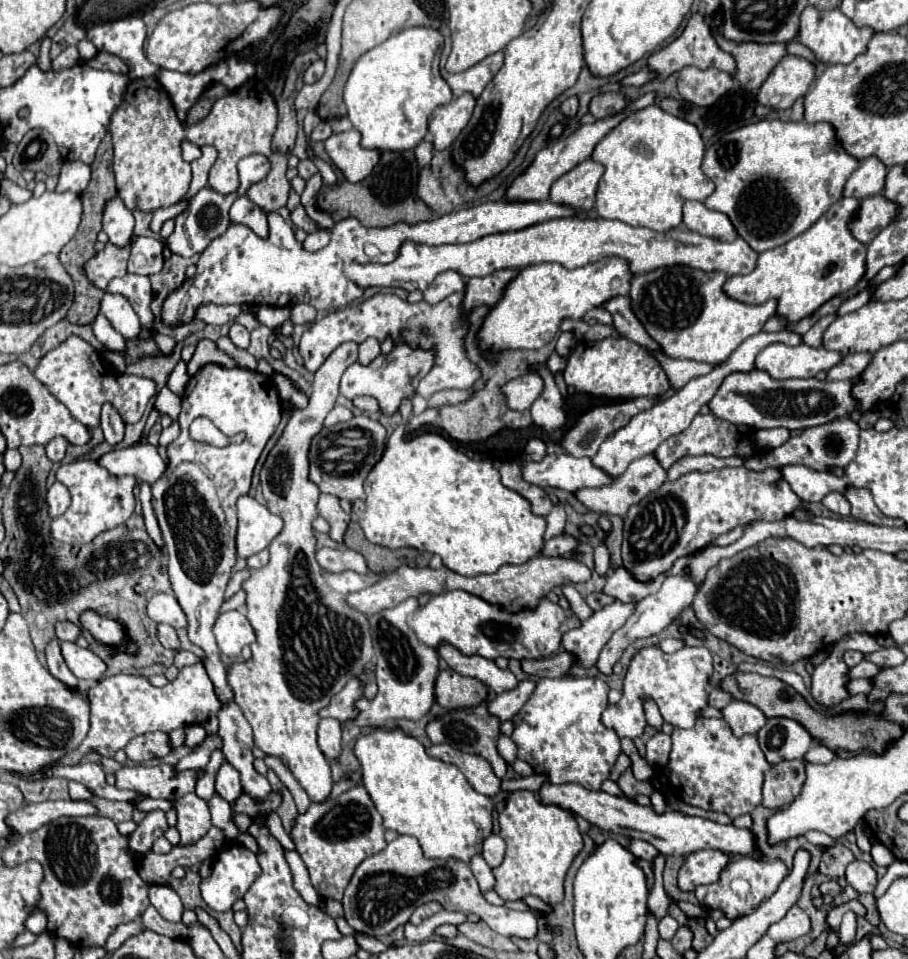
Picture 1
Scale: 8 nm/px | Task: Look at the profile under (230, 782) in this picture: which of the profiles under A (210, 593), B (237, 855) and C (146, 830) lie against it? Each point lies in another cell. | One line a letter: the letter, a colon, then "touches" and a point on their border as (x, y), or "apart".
A: touches (238, 773)
B: apart
C: apart

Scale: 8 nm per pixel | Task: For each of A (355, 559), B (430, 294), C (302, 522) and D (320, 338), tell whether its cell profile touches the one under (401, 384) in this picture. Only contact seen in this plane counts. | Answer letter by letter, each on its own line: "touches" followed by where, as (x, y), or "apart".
A: apart
B: apart
C: touches (342, 375)
D: touches (423, 348)

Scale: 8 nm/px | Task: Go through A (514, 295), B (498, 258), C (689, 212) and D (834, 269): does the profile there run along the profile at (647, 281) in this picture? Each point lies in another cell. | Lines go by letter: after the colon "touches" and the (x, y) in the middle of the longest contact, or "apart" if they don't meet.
A: touches (629, 285)
B: touches (685, 266)
C: apart
D: touches (748, 303)

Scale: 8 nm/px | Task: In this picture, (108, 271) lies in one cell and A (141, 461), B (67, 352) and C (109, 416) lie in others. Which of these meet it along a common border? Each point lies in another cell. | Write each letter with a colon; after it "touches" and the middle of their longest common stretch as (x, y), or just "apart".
A: apart
B: apart
C: apart

